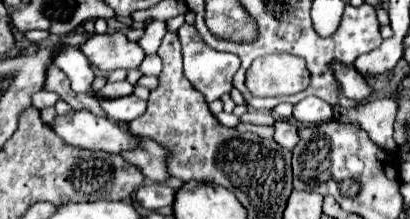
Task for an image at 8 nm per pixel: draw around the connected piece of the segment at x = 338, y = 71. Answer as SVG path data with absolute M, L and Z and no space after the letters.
M340 63L333 64L334 76L342 84L344 96L352 100L364 100L372 94L372 88L364 82L364 78L356 72L354 67Z

